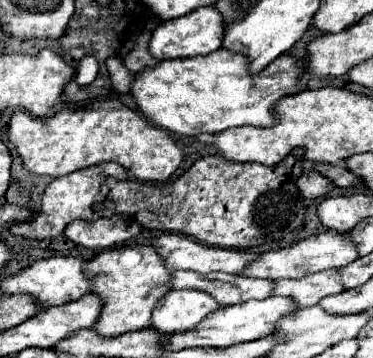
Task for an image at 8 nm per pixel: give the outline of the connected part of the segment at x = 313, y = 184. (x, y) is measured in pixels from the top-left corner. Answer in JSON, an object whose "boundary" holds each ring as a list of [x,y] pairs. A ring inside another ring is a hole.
{"boundary":[[[305,169],[303,175],[297,181],[299,191],[303,193],[303,197],[307,199],[315,199],[315,197],[325,197],[335,189],[335,183],[327,177],[323,177],[319,171],[315,169]]]}

